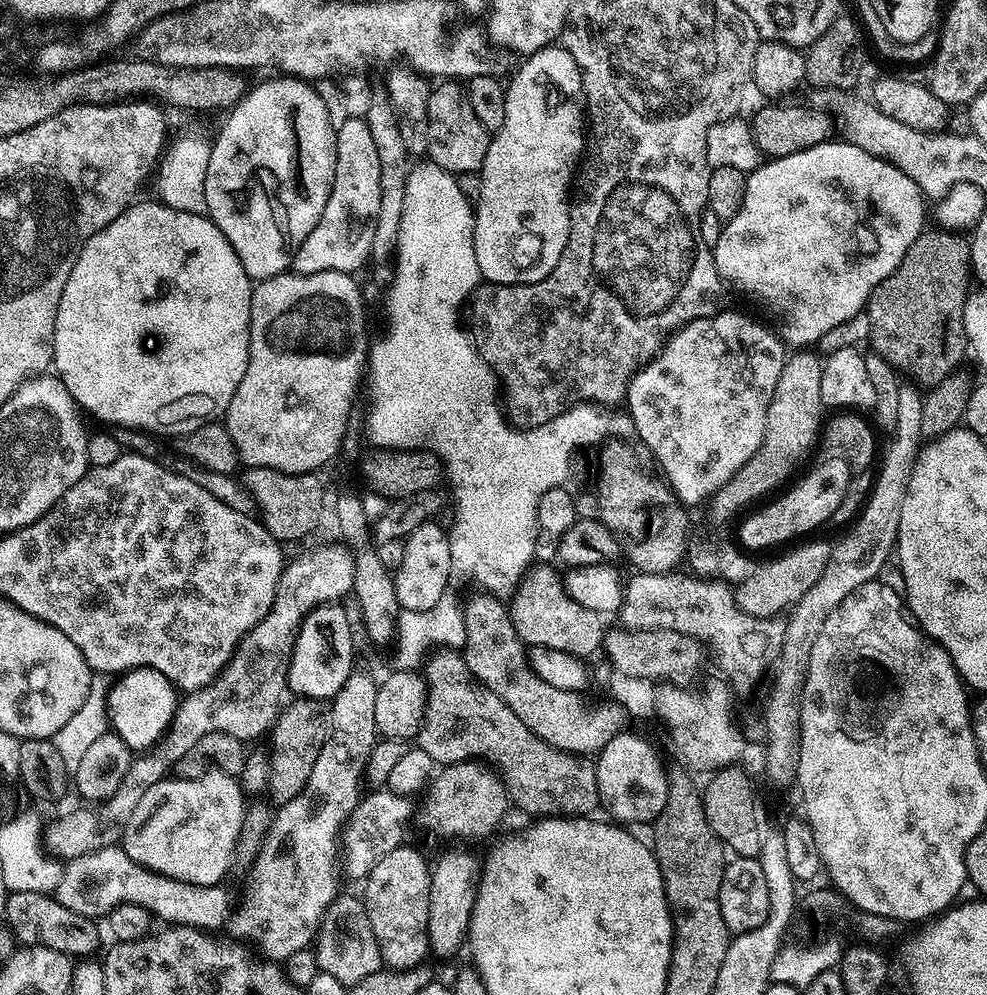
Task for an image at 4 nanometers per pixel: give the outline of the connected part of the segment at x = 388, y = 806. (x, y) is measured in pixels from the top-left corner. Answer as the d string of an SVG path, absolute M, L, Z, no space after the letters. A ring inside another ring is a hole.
M372 790L361 799L360 805L352 811L348 823L342 828L342 872L357 882L363 881L374 870L374 866L390 850L405 843L404 831L414 816L414 804L407 795L389 790Z

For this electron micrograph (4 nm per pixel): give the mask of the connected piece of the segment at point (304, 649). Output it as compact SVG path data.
M338 604L320 605L301 624L295 650L292 652L291 670L288 671L288 687L291 693L305 699L331 700L348 681L349 674L354 670L352 660L356 643L350 634L351 617L340 607L342 606Z

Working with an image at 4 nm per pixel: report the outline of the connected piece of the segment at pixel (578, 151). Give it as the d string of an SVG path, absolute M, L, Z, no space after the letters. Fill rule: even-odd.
M563 46L540 48L523 61L524 65L507 81L506 118L502 126L495 129L488 141L486 158L479 170L482 182L481 198L474 204L476 225L474 226L474 254L478 258L478 270L481 277L489 284L533 284L550 274L554 266L558 266L558 258L562 258L562 250L566 250L566 242L570 234L570 189L574 184L574 173L582 159L586 147L586 101L584 99L584 75L574 62L574 58Z

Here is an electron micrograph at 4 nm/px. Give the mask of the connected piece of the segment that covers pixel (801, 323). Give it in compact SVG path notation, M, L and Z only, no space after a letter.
M829 142L814 146L810 150L802 150L798 154L777 156L761 163L760 167L748 176L746 198L742 198L742 210L738 210L738 214L734 214L734 218L723 225L721 236L714 247L716 269L719 270L720 279L725 285L732 287L733 284L738 291L753 296L777 320L774 328L785 345L796 350L804 350L809 346L816 346L819 339L829 333L834 326L839 326L847 319L865 311L870 294L876 289L878 282L885 280L894 271L898 262L902 262L906 250L910 250L910 246L920 237L920 233L925 231L924 203L926 197L920 187L905 172L898 170L898 166L853 144Z

